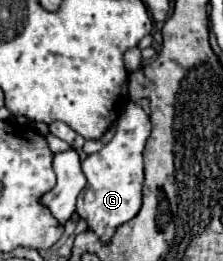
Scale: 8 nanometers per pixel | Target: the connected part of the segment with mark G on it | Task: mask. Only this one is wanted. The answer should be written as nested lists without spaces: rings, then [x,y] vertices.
[[[127,104],[119,118],[117,132],[109,144],[99,152],[89,154],[83,160],[83,172],[87,176],[87,186],[77,198],[77,214],[87,220],[89,228],[107,242],[115,228],[131,220],[141,208],[141,186],[143,186],[143,148],[151,134],[151,124],[147,114],[137,104]]]

